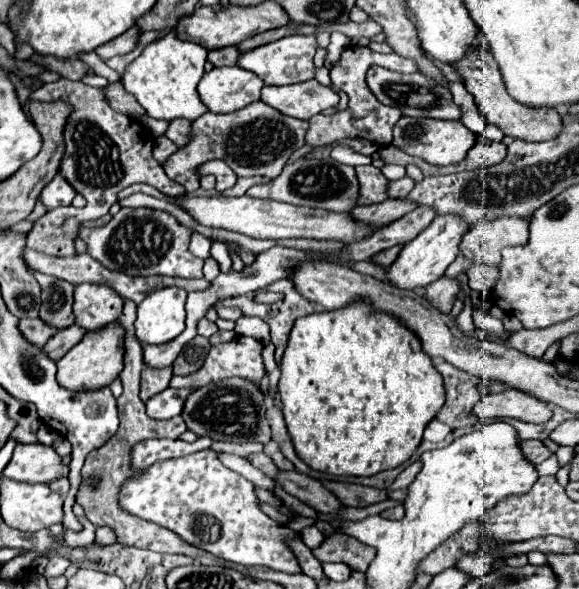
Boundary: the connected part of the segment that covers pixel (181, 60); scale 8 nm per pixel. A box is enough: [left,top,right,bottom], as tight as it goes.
[121,32,209,122]

